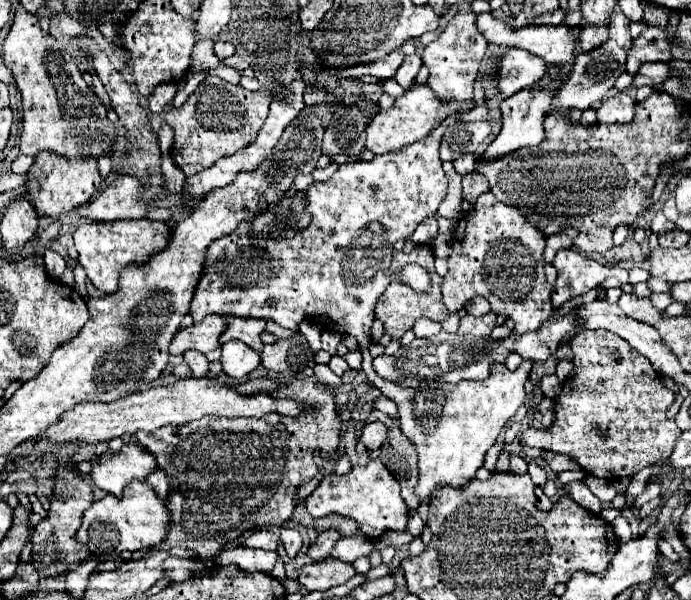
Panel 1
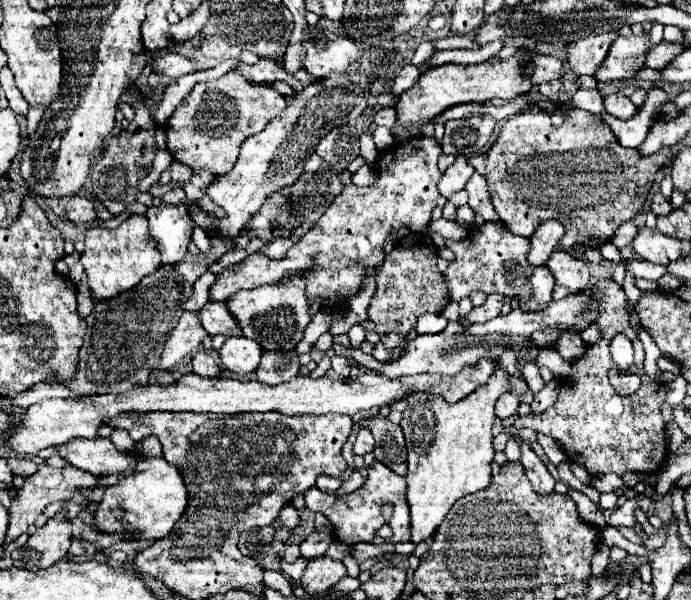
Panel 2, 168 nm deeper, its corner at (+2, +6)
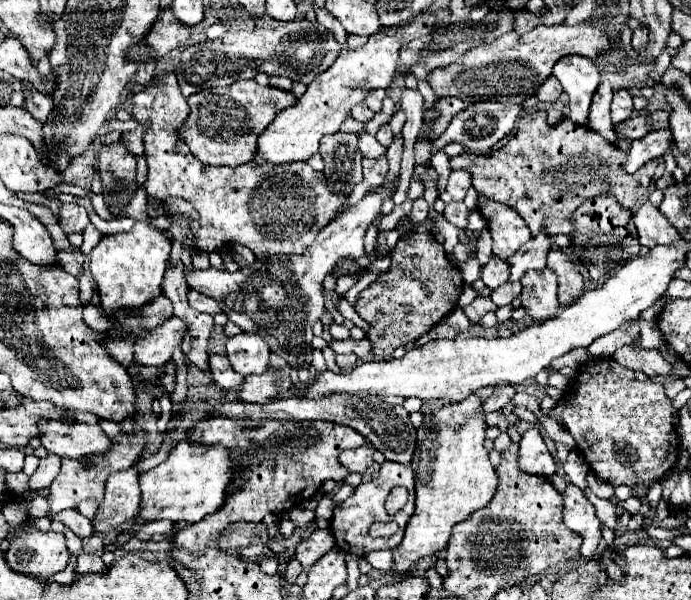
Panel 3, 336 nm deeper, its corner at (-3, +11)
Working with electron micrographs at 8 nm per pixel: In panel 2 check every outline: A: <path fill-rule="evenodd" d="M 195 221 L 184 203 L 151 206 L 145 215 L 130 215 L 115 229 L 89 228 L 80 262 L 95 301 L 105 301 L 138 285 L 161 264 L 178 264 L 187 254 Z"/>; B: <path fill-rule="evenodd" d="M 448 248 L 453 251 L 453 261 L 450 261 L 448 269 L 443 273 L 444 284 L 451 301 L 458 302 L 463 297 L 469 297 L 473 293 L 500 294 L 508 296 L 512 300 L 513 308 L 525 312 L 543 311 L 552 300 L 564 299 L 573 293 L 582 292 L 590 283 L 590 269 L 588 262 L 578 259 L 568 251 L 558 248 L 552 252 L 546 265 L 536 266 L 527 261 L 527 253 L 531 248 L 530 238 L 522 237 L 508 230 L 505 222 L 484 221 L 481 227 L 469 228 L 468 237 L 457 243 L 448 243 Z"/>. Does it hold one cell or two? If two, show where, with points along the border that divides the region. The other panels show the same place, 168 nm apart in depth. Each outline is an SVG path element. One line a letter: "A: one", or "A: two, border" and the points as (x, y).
A: two, border (145, 215), (148, 221), (148, 233), (160, 253), (161, 263)
B: two, border (546, 265), (554, 280), (551, 295), (553, 299)

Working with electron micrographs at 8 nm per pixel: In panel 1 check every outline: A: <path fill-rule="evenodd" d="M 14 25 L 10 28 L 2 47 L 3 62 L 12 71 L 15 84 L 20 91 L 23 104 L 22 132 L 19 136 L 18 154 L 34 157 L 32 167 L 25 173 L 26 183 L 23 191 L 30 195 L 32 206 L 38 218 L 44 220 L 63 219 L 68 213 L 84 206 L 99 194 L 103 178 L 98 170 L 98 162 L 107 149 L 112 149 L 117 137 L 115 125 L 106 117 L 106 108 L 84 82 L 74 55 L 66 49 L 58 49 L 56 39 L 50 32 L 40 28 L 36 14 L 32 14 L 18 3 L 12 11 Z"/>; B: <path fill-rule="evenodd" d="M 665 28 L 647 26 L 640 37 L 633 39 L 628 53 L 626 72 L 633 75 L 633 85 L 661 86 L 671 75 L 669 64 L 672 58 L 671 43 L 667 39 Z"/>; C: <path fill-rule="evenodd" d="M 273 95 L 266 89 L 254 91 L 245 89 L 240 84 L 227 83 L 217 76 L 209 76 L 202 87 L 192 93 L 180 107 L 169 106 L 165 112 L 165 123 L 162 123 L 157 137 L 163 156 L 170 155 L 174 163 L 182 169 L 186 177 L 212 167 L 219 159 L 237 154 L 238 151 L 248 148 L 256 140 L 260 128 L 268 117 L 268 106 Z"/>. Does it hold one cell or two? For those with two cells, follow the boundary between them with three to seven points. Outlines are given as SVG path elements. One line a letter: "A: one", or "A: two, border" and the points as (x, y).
A: two, border (34, 157), (40, 151), (55, 151), (69, 159), (81, 160), (87, 156), (97, 159)
B: two, border (668, 62), (645, 62), (634, 76)
C: two, border (165, 123), (173, 131), (170, 154)

